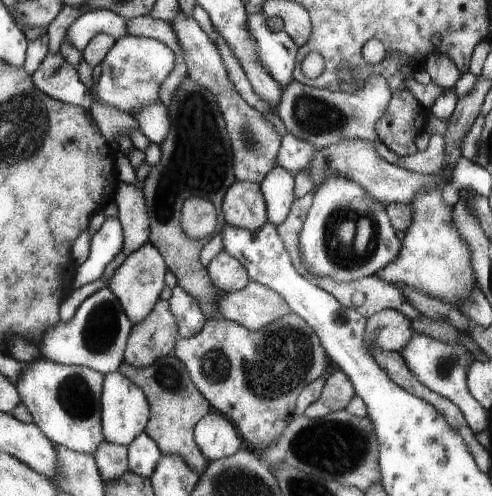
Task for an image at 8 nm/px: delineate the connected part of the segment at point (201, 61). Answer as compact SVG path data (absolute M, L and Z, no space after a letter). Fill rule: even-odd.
M181 11L175 14L169 24L173 27L181 47L188 76L198 82L200 86L208 88L219 101L228 133L231 136L232 147L234 148L235 178L237 181L246 180L262 184L275 168L276 158L279 155L279 149L282 147L283 138L280 137L275 126L264 118L262 113L251 108L247 101L243 100L243 96L236 90L230 76L228 76L226 64L219 50L216 49L209 35L202 30L200 24L191 15L183 14Z

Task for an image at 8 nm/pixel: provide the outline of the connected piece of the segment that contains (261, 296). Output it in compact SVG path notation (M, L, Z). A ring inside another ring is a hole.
M252 280L240 291L231 291L224 294L218 300L218 308L219 317L235 321L252 331L263 328L275 319L291 311L290 306L284 301L284 298L279 293L276 293L274 289L270 289L267 285L262 285Z

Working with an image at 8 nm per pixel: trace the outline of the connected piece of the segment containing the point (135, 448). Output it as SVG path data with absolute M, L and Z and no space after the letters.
M145 431L127 448L129 470L142 477L152 477L164 456L156 442Z

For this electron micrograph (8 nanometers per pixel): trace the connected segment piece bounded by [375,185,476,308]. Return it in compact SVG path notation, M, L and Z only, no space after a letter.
M442 185L428 191L419 191L410 206L414 210L414 219L407 229L403 249L398 252L395 260L377 271L375 276L392 284L406 284L457 308L467 299L471 288L476 286L476 278L472 268L470 245L454 226L454 208L444 202Z

